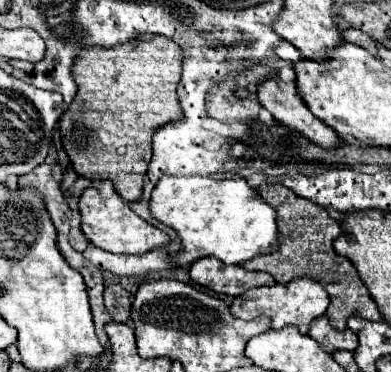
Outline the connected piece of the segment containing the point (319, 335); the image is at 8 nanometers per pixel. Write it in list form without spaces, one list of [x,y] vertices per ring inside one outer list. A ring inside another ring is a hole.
[[[318,317],[312,321],[310,325],[310,337],[314,337],[318,341],[318,345],[326,351],[326,353],[334,353],[334,351],[340,351],[340,349],[346,349],[346,351],[354,351],[356,345],[358,345],[358,337],[346,329],[346,331],[336,331],[328,317]]]

